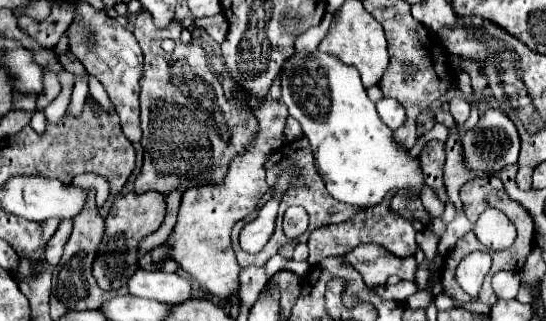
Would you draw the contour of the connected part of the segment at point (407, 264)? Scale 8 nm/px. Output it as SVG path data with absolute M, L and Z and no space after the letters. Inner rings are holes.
M361 245L345 257L361 273L367 287L385 283L389 275L397 275L399 279L415 279L415 257L399 261L399 257L391 257L385 249L379 249L379 245Z

